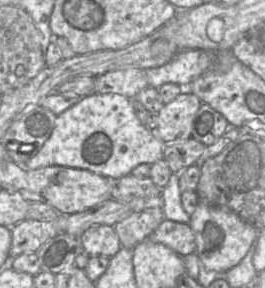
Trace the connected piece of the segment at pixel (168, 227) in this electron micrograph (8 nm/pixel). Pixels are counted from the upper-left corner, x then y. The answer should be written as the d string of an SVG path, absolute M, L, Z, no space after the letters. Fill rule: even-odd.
M164 219L147 239L164 244L180 255L195 253L195 236L188 223Z

